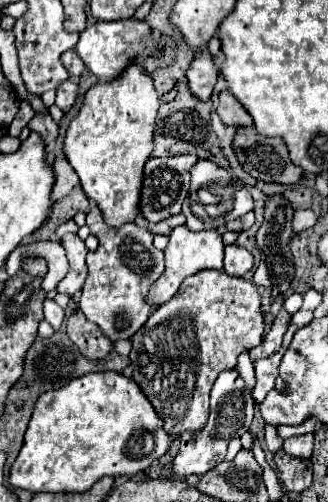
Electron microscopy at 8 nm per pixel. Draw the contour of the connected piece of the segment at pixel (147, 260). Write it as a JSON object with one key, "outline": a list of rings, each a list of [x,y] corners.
{"outline":[[[92,207],[86,215],[90,233],[98,239],[98,249],[88,253],[88,279],[82,289],[80,309],[86,319],[96,323],[110,341],[130,339],[150,317],[150,305],[146,303],[148,287],[164,271],[164,253],[152,245],[152,233],[136,223],[124,223],[124,227],[108,227],[98,207]]]}

